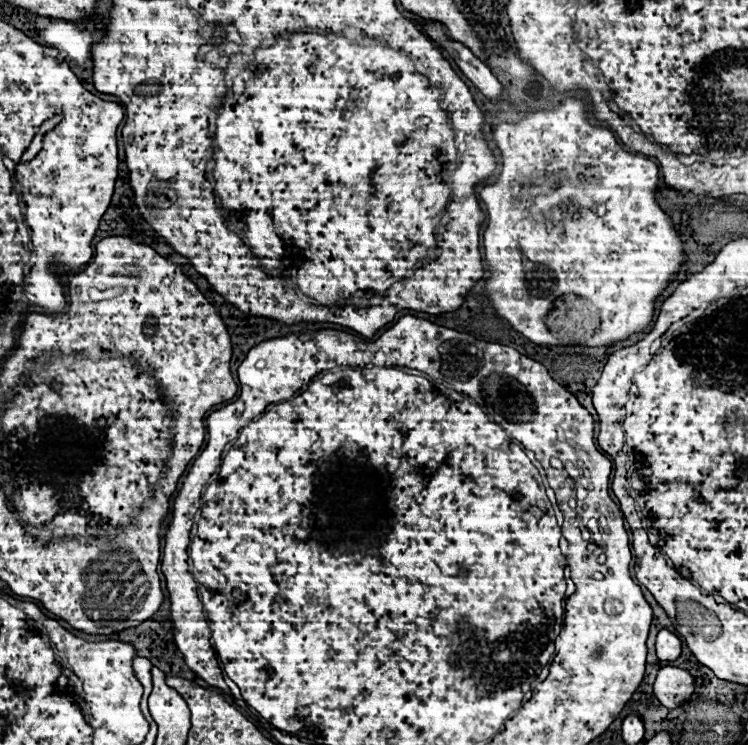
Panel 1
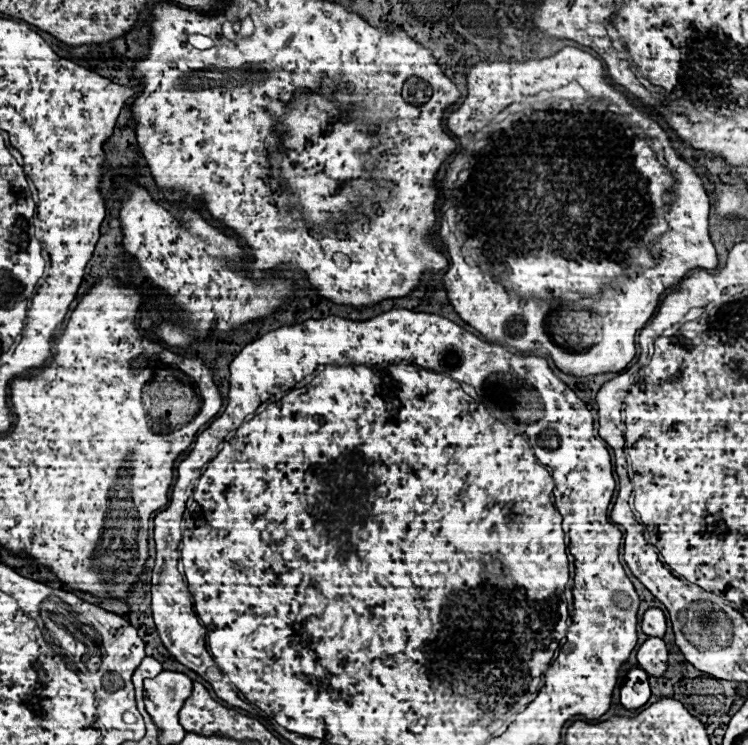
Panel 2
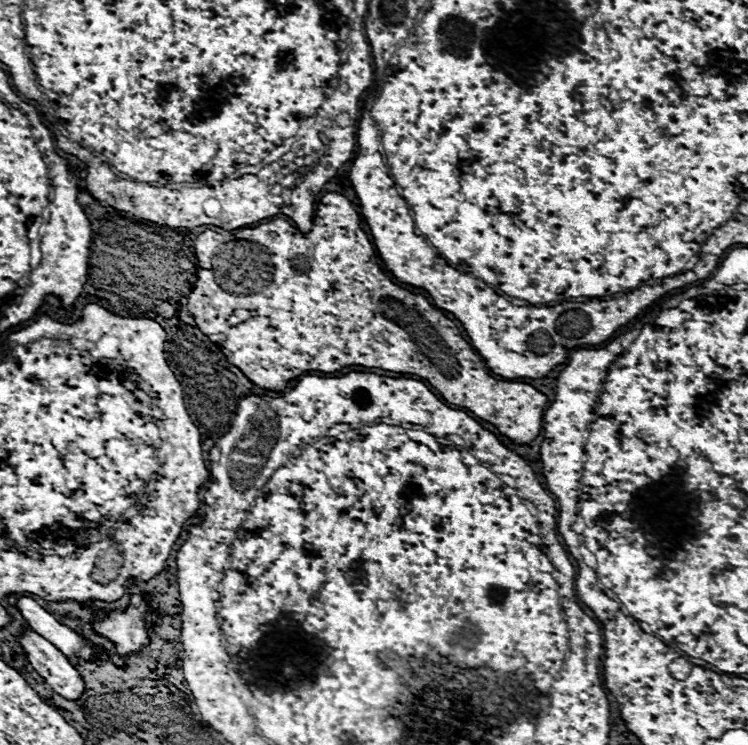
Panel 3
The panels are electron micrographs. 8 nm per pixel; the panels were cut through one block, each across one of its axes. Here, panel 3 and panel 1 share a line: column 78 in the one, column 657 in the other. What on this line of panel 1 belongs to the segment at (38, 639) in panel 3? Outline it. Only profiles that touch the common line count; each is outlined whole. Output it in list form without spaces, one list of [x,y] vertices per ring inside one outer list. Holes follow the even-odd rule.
[[[662,666],[656,682],[654,694],[666,708],[678,708],[694,694],[694,678],[676,666]]]

